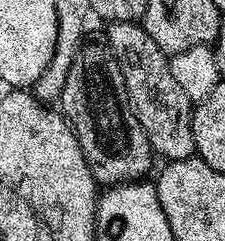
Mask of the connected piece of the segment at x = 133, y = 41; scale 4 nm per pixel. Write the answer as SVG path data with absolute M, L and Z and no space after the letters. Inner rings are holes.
M114 21L108 29L107 44L123 75L125 90L135 111L135 119L139 119L139 127L143 127L154 154L158 158L165 157L166 162L194 156L197 152L193 130L195 105L187 99L183 87L175 83L171 75L169 57L157 46L155 39L147 35L144 24L135 21Z

